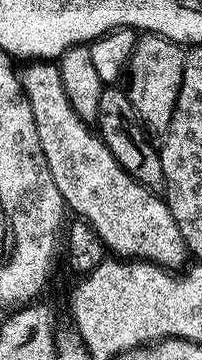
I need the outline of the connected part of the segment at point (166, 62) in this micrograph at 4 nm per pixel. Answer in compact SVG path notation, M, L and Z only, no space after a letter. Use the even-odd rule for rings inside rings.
M143 32L136 37L135 47L131 53L129 63L129 78L131 74L131 83L126 83L125 89L129 100L133 104L133 112L137 112L139 123L143 125L144 130L147 131L152 139L162 139L169 128L169 116L173 116L173 104L177 104L177 96L179 95L184 57L184 47L165 40L159 34Z

